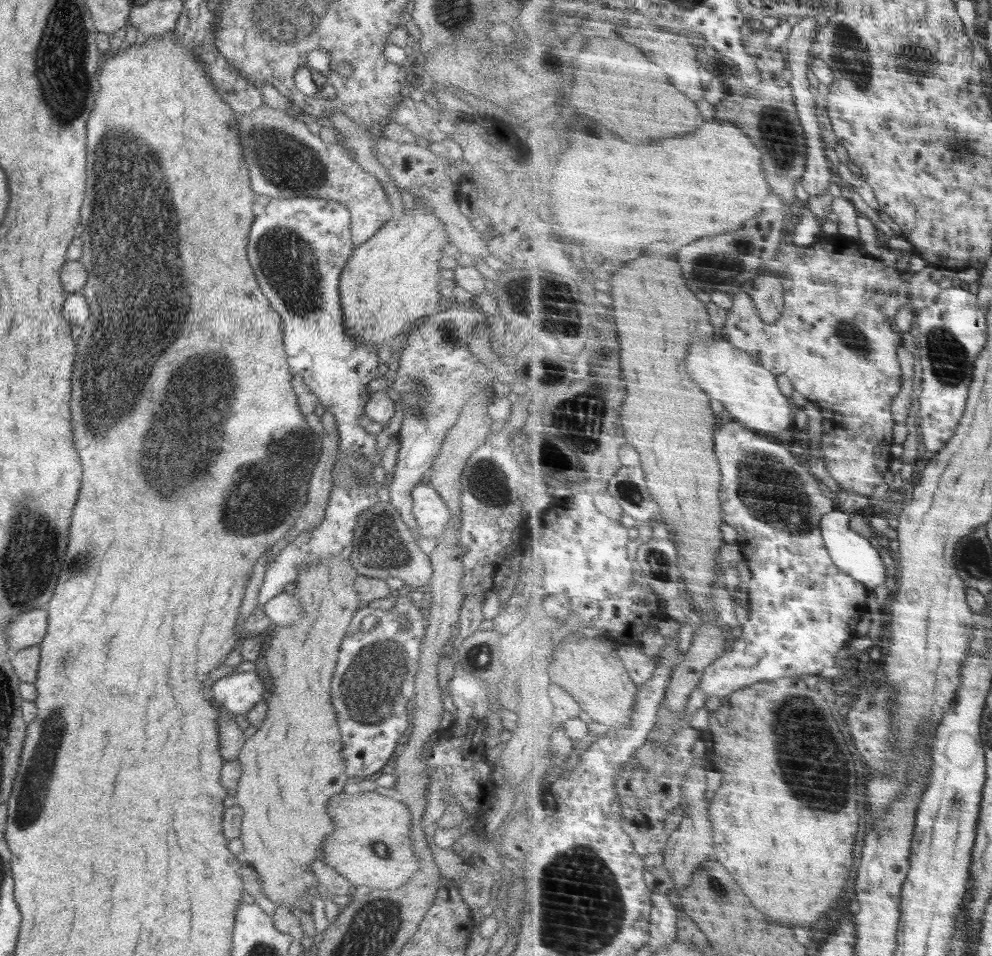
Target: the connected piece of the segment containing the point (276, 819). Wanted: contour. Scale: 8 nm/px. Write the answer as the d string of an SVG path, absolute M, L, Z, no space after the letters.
M326 558L320 564L304 566L296 574L296 584L290 591L301 603L303 613L292 626L276 626L267 635L264 646L264 660L270 680L272 692L266 700L268 714L258 725L255 735L252 735L240 750L237 760L240 761L242 776L237 786L235 804L243 810L240 838L243 849L237 855L238 860L246 860L262 880L262 891L276 906L295 908L296 914L304 912L300 904L311 904L309 896L313 893L322 894L318 877L314 875L310 864L322 858L324 842L332 836L334 822L326 812L326 802L344 792L346 783L354 780L346 774L346 765L340 752L344 744L340 738L338 717L331 701L331 682L336 661L338 660L341 640L349 628L354 613L362 606L355 592L357 572L352 568L349 559Z

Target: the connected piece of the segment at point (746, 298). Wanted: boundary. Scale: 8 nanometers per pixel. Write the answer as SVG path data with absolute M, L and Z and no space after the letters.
M841 233L826 235L824 242L802 248L795 243L784 244L776 259L788 268L782 275L786 289L786 308L782 317L774 324L763 322L750 295L738 292L733 295L734 306L729 309L723 336L759 359L778 377L786 375L792 378L796 391L820 404L822 410L832 410L828 414L831 418L830 434L824 436L824 446L820 448L826 469L846 492L874 496L876 486L884 483L886 472L895 460L892 446L896 443L897 423L892 414L892 404L902 390L900 347L904 345L903 332L896 318L902 306L911 302L908 274L870 254L861 238Z

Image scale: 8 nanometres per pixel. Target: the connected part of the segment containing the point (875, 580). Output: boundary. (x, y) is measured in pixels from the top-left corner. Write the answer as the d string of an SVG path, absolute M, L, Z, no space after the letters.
M840 510L831 512L823 518L821 526L828 550L831 551L832 558L840 570L852 574L854 578L860 578L860 582L876 588L876 591L880 591L880 586L883 590L886 580L888 580L888 566L880 554L880 549L873 544L872 537L864 536L850 528L850 518L852 516L848 512Z

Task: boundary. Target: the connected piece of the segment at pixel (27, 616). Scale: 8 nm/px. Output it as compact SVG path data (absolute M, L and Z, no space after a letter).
M46 608L26 611L12 618L12 622L6 626L10 650L16 652L18 649L39 645L46 634L47 624Z

